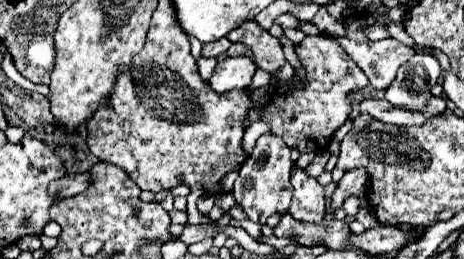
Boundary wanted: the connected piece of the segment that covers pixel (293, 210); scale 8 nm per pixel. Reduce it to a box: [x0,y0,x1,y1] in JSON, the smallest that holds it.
[288,167,326,223]

